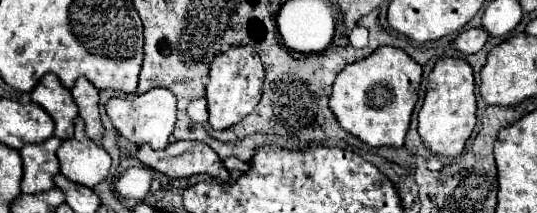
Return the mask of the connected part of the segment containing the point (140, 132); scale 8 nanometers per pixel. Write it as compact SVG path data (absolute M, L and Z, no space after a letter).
M151 88L145 94L129 96L129 98L111 98L105 104L107 116L115 130L127 138L129 142L141 146L151 144L155 150L165 148L169 144L169 136L175 126L175 96L167 88Z

